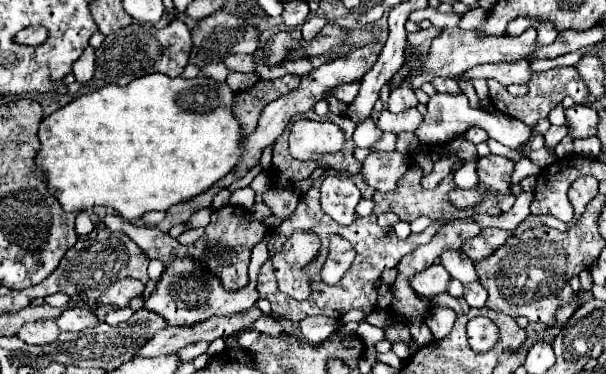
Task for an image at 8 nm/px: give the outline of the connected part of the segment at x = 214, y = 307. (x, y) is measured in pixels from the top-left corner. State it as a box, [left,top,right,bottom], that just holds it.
[144,258,258,326]

